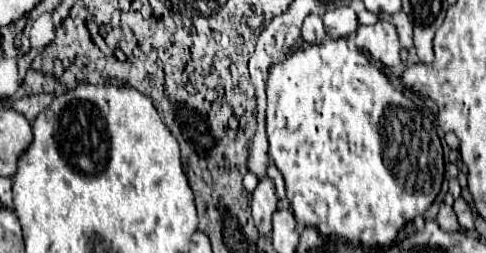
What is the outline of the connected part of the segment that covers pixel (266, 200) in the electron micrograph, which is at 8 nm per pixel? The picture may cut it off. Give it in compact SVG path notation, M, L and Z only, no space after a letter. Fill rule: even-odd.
M265 177L259 181L257 189L251 193L251 209L257 229L267 235L271 231L271 215L277 209L277 195L273 179Z

